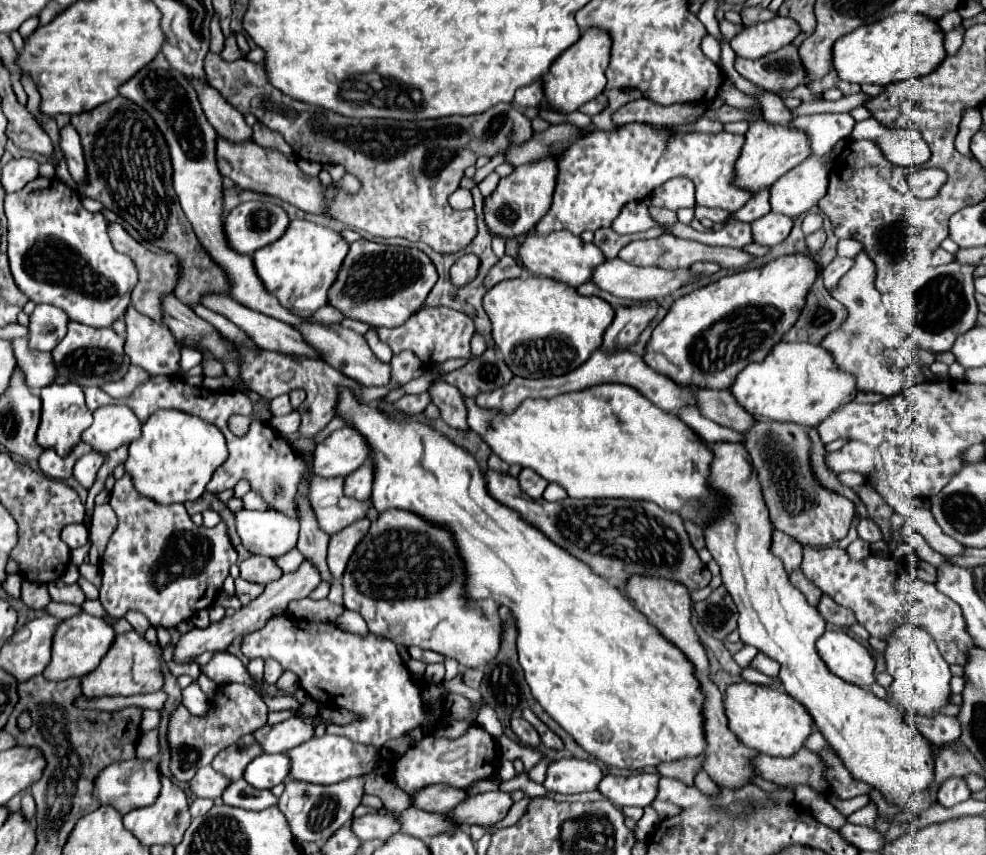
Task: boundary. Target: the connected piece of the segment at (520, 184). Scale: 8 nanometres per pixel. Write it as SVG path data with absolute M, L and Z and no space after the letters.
M546 156L532 164L522 164L514 168L510 176L500 178L496 192L484 202L484 216L488 228L494 234L500 234L502 238L526 234L528 230L532 230L534 224L542 218L542 214L546 214L546 210L550 208L556 174L558 174L556 156Z

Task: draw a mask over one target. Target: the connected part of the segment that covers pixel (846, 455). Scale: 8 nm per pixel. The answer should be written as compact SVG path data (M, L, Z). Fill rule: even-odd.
M849 441L844 448L826 455L826 464L834 472L856 470L864 476L870 476L874 470L874 458L869 453L869 447L860 441Z

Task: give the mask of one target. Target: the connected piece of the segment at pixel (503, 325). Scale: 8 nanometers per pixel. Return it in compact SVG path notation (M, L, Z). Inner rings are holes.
M532 274L502 280L490 288L484 296L484 310L492 322L492 338L496 348L500 350L508 368L522 378L552 378L582 366L582 362L586 362L586 358L590 358L590 354L602 346L604 332L614 320L614 310L606 300L598 296L580 296L564 282L536 278Z

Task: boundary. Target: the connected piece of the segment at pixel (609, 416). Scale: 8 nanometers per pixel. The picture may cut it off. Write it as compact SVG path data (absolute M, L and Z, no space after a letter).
M602 384L602 386L592 386L590 390L580 390L578 394L558 394L554 398L526 398L516 410L514 414L502 414L500 410L484 410L474 406L472 398L466 398L466 406L468 406L468 424L470 428L482 436L482 440L492 448L492 452L502 458L508 464L520 464L522 468L532 468L536 470L542 478L546 478L548 482L560 484L570 498L642 498L642 500L650 500L656 502L658 506L666 506L666 510L678 510L678 514L682 518L694 520L698 526L706 524L710 518L714 518L714 514L718 512L722 500L706 486L706 470L710 466L710 450L698 440L698 436L674 414L662 412L658 410L648 398L642 398L642 394L638 394L638 390L630 390L630 386L622 386L622 384Z

